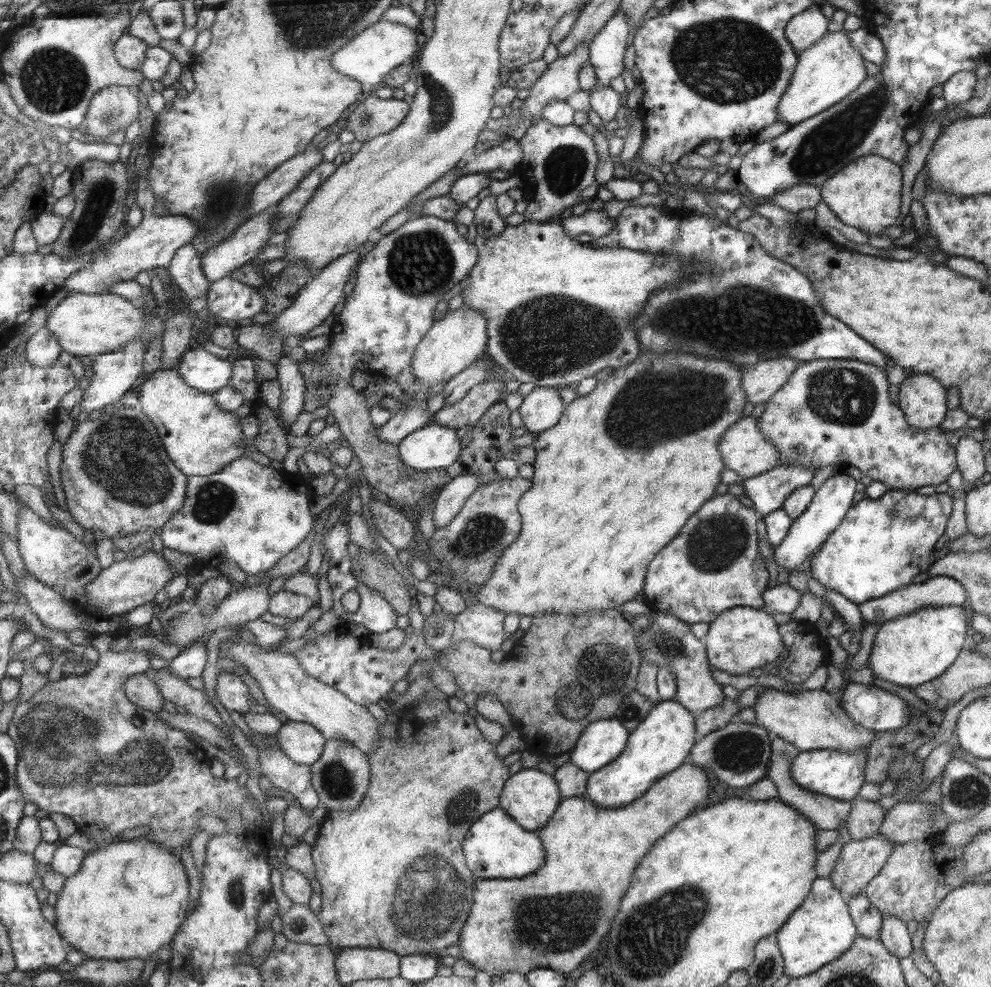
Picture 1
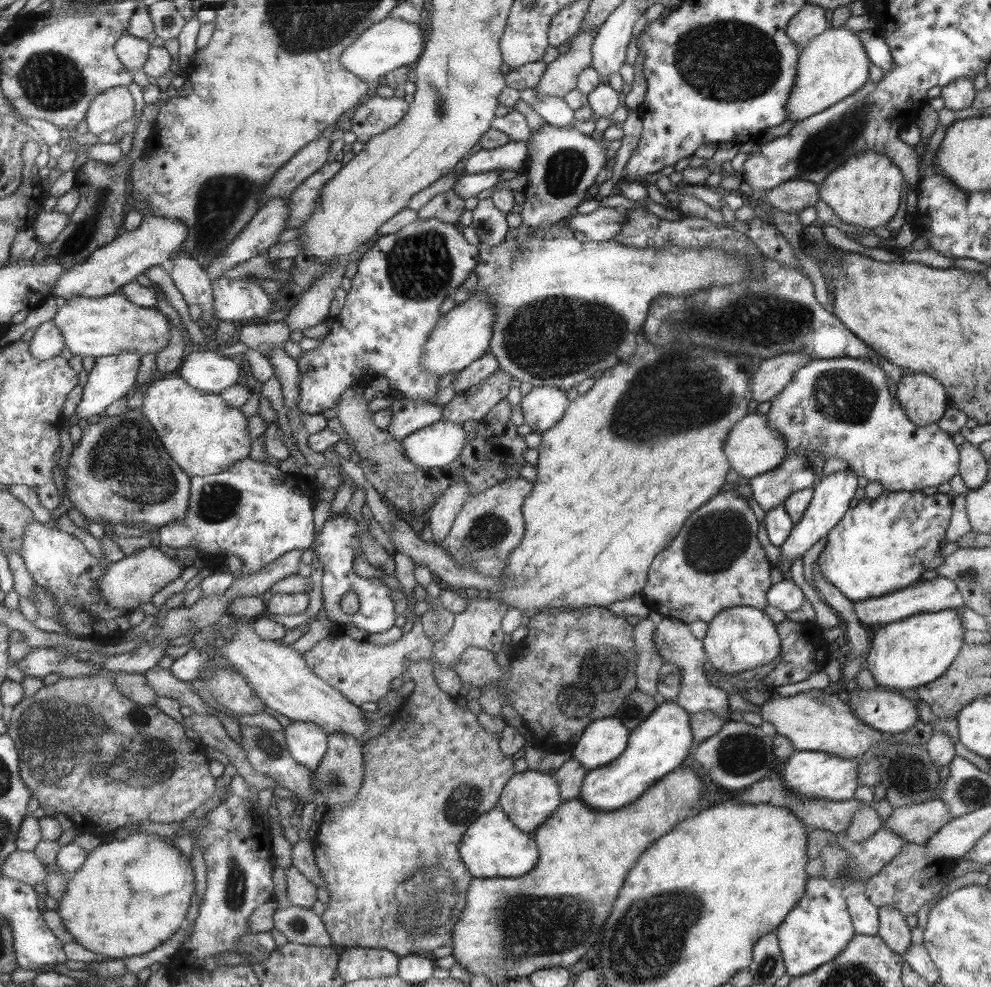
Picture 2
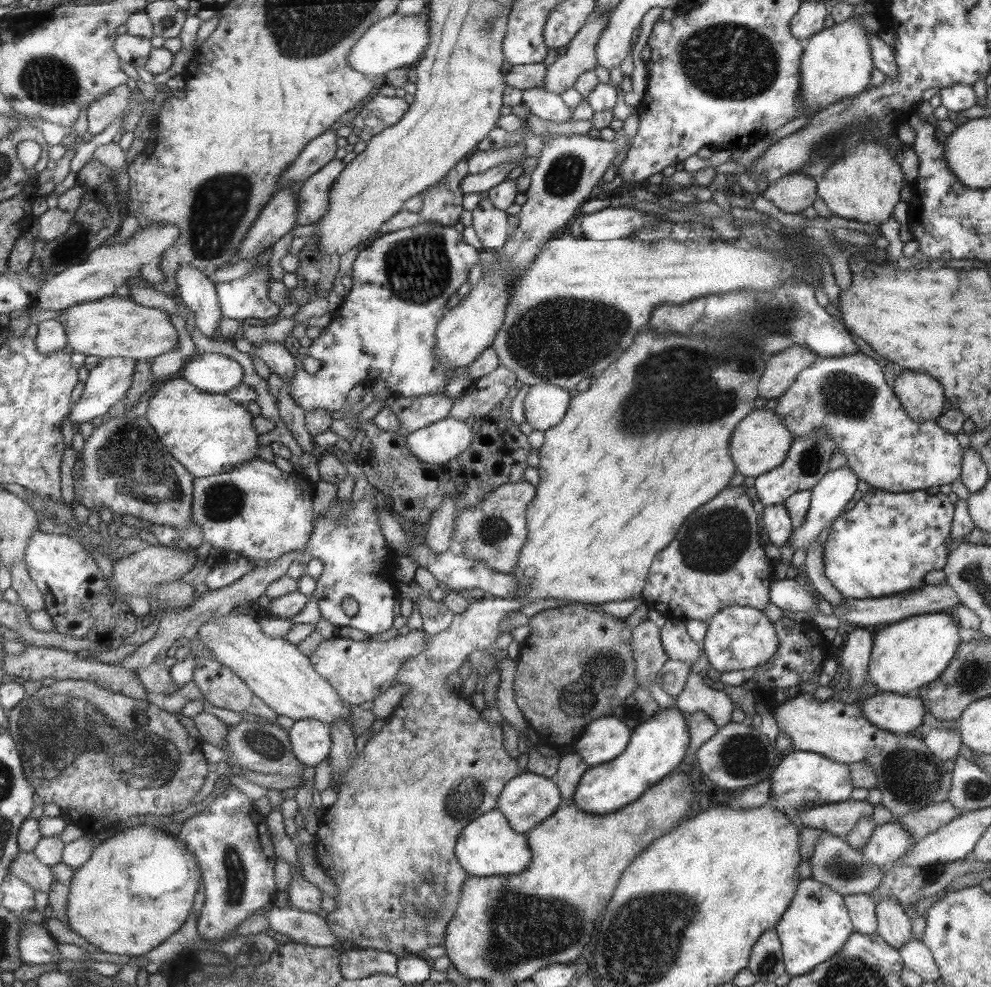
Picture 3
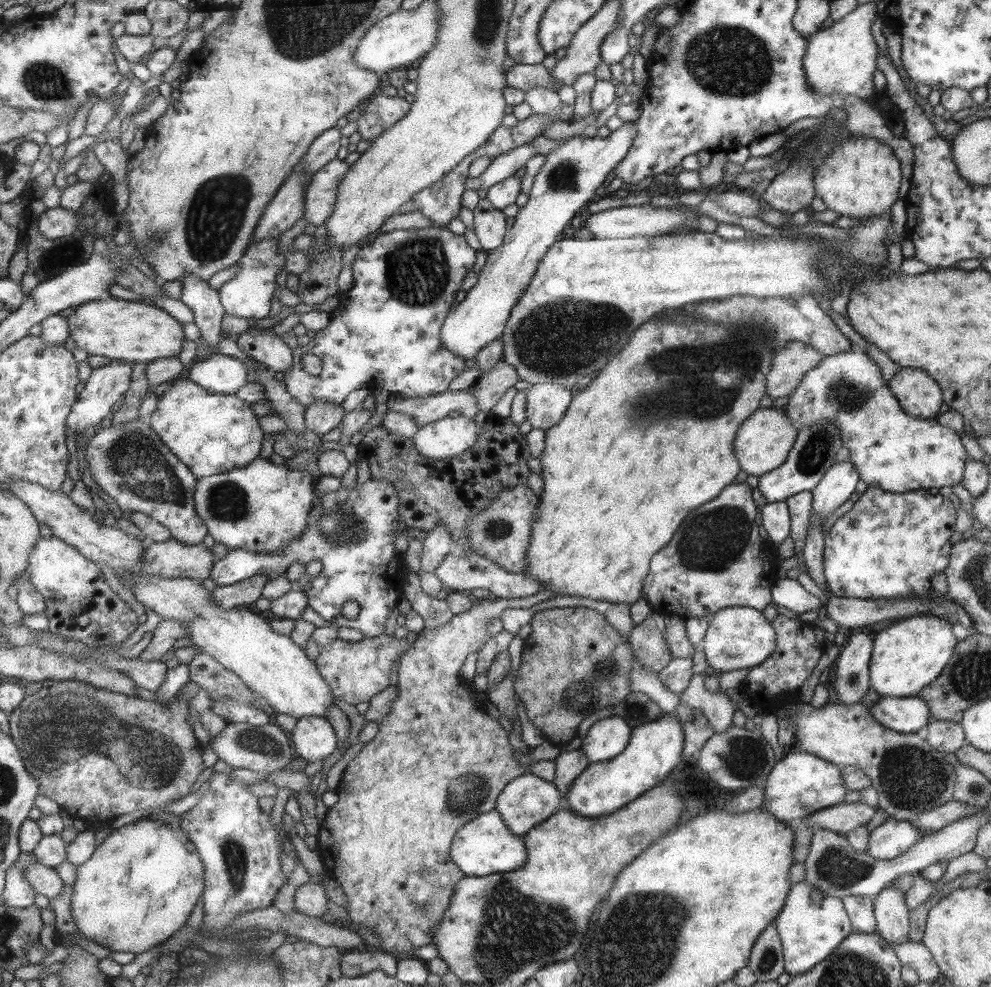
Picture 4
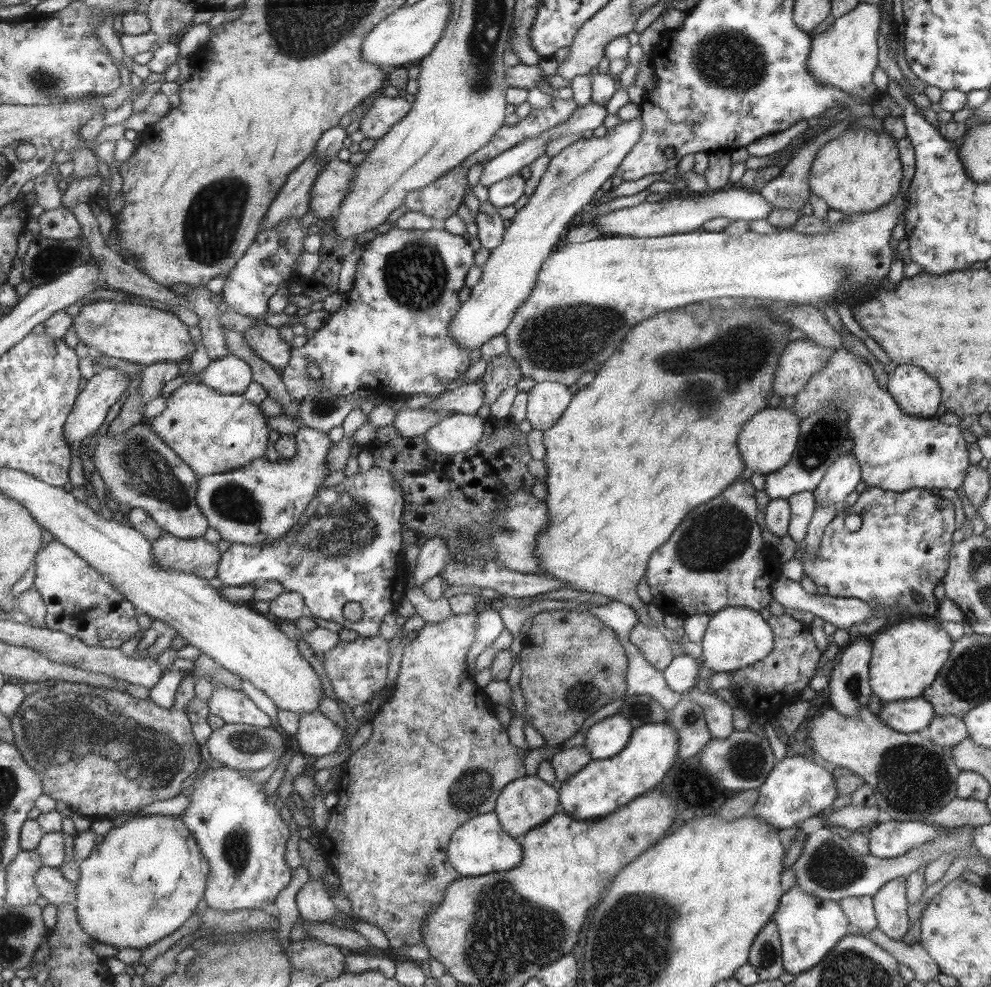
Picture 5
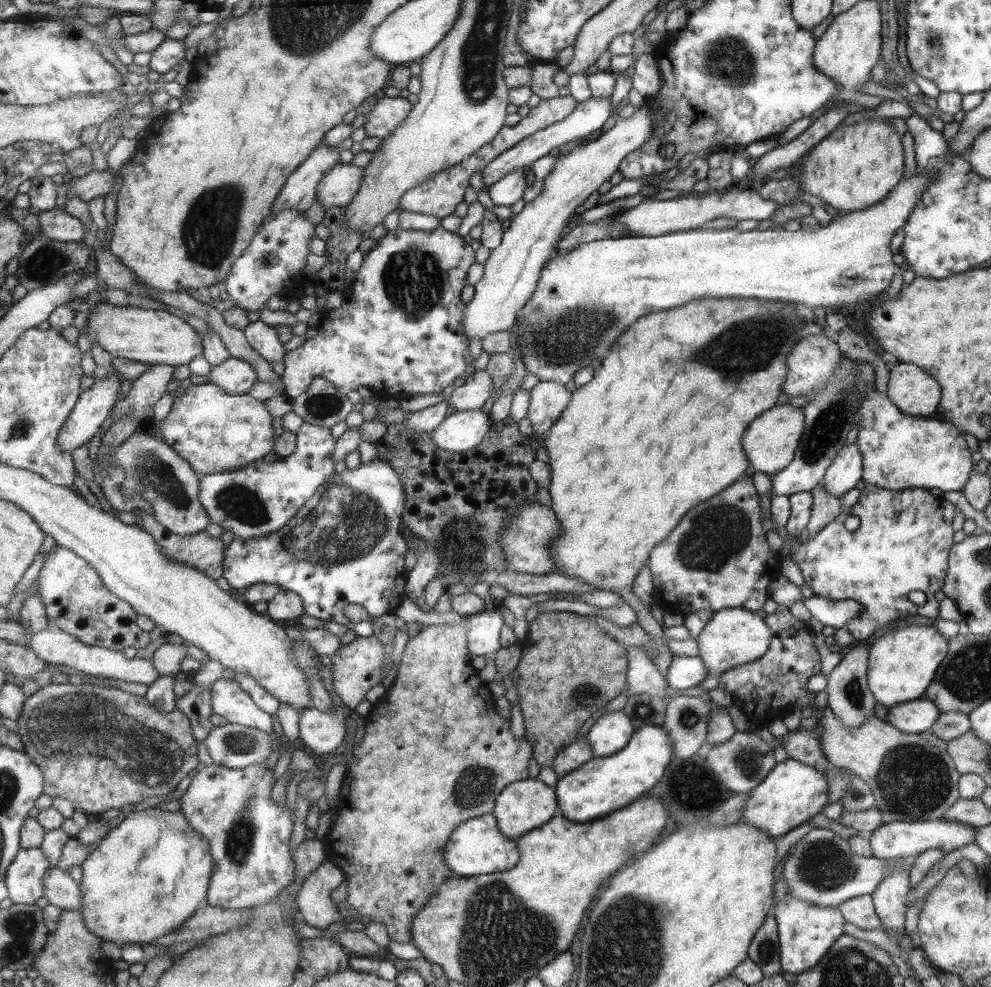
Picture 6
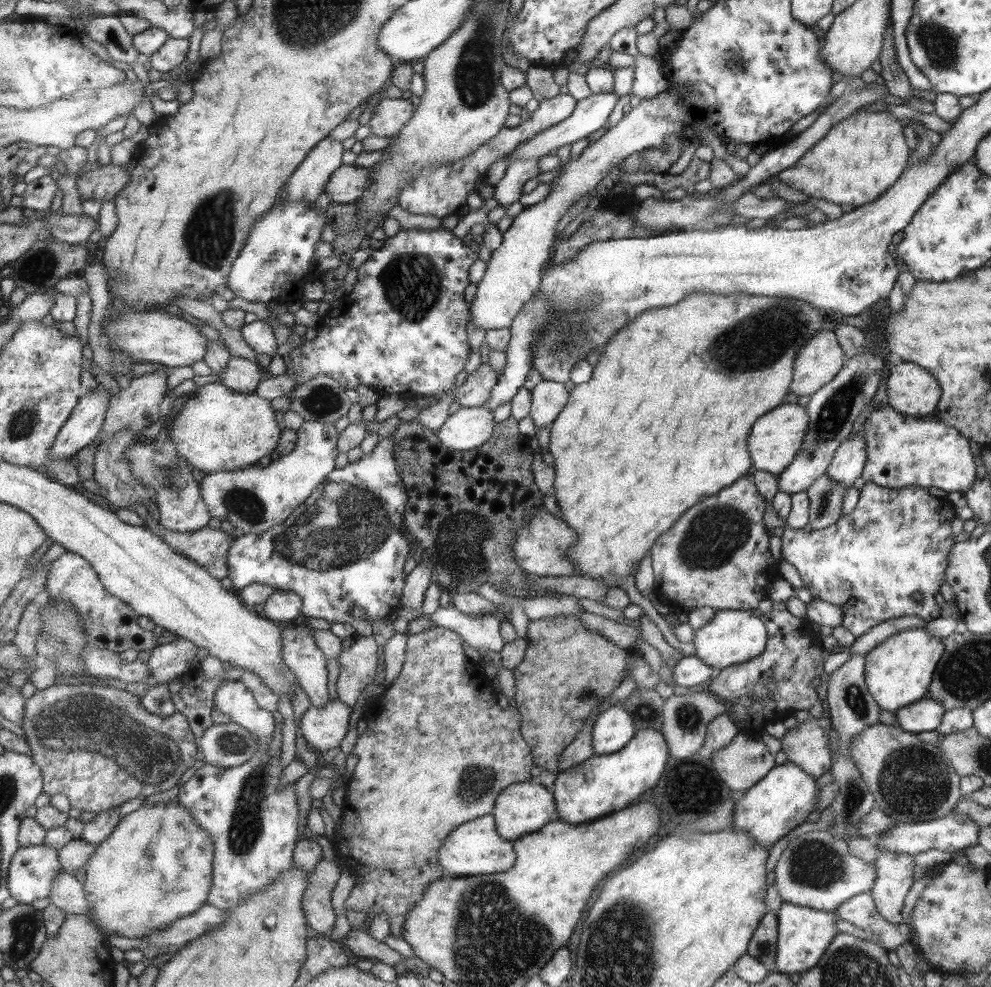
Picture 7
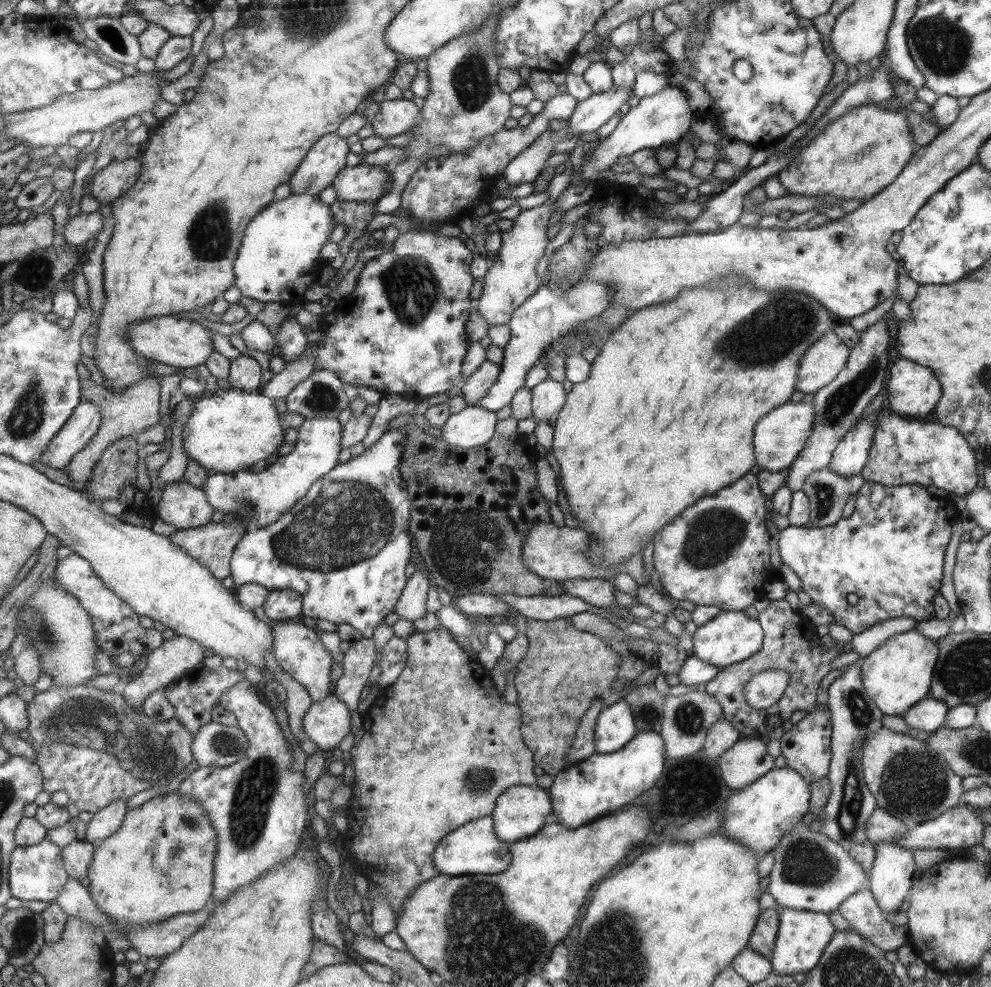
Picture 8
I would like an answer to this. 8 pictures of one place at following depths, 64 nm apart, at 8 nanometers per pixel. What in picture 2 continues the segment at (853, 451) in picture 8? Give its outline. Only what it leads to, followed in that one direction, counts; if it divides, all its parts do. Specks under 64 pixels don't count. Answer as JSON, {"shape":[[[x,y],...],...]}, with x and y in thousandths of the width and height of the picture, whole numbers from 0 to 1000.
{"shape":[[[857,474],[852,477],[844,477],[827,486],[825,492],[820,492],[820,506],[817,508],[810,524],[799,534],[795,545],[791,548],[788,557],[788,567],[800,569],[803,565],[811,563],[821,551],[825,551],[849,529],[853,521],[858,517],[858,509],[862,505],[866,494],[866,482]]]}

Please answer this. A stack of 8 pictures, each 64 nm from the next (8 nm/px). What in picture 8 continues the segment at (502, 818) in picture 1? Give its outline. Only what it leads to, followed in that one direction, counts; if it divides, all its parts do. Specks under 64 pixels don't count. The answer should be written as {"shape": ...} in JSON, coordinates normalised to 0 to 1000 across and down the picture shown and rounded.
{"shape":[[[496,827],[472,833],[472,835],[458,841],[458,845],[449,847],[449,850],[442,856],[441,861],[438,862],[437,868],[439,876],[442,877],[446,886],[452,886],[452,888],[509,884],[509,881],[513,881],[518,872],[515,865],[515,855],[506,853],[502,849]]]}

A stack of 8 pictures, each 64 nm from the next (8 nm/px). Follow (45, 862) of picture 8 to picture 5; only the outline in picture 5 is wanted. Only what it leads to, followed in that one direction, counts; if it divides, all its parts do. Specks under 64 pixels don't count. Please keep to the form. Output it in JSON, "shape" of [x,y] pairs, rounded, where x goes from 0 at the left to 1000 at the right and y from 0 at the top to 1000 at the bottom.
{"shape":[[[23,861],[18,870],[9,877],[9,905],[5,910],[8,917],[26,918],[38,914],[43,906],[37,897],[36,887],[44,876],[38,861]]]}

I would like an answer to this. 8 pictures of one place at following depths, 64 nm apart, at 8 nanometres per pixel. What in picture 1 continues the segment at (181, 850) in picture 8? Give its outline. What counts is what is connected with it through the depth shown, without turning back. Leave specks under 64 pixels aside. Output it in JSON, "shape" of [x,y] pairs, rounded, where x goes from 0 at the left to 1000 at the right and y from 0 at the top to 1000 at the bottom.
{"shape":[[[136,849],[129,853],[117,854],[101,862],[92,863],[85,872],[83,881],[77,888],[70,889],[67,893],[63,904],[59,906],[55,921],[58,922],[58,940],[63,945],[63,948],[72,959],[85,965],[89,972],[121,974],[137,971],[147,974],[153,967],[172,956],[183,938],[188,934],[192,922],[190,889],[183,874],[183,869],[174,866],[170,858],[165,858],[161,854],[155,854],[150,849]]]}

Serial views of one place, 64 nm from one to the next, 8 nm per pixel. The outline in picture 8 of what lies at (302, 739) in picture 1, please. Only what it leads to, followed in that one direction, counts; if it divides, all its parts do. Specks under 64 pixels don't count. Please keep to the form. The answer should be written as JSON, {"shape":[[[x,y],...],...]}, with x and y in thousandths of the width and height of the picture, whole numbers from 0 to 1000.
{"shape":[[[338,703],[325,711],[317,711],[306,727],[311,748],[322,761],[336,760],[353,740],[353,715]]]}

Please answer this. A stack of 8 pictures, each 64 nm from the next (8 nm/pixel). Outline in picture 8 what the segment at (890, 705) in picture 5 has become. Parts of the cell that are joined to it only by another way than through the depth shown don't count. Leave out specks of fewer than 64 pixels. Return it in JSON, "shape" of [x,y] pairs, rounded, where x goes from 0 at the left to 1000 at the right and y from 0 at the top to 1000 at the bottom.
{"shape":[[[940,706],[925,711],[920,718],[916,718],[909,726],[916,738],[922,740],[933,740],[943,742],[953,736],[955,724],[958,722],[958,715]]]}

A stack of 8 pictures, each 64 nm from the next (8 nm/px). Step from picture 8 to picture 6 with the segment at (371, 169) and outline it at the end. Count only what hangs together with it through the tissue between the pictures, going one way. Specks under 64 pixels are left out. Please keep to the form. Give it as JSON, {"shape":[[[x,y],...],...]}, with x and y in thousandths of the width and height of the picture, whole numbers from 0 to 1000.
{"shape":[[[339,165],[320,186],[321,203],[330,212],[349,209],[365,184],[366,171],[354,165]]]}

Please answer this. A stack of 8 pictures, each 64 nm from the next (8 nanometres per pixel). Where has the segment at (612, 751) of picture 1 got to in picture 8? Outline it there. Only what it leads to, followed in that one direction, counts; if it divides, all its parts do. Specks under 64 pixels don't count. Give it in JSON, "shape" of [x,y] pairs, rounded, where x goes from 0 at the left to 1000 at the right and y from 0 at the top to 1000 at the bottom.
{"shape":[[[628,709],[609,716],[603,724],[599,741],[600,762],[603,764],[630,759],[645,742],[634,712]]]}

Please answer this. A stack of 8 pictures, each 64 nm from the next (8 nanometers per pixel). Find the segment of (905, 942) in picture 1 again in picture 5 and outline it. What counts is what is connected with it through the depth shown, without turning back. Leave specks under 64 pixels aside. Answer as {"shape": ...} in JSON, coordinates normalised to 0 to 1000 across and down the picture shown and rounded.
{"shape":[[[903,890],[896,894],[881,908],[881,917],[884,919],[885,941],[900,952],[912,952],[918,940],[918,930],[915,926],[917,915],[914,912],[914,890]]]}

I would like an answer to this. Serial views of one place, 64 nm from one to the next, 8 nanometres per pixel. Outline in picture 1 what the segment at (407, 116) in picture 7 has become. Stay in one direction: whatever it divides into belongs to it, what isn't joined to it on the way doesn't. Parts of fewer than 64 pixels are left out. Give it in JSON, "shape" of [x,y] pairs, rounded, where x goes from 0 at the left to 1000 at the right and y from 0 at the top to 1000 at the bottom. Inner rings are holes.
{"shape":[[[372,91],[353,116],[350,131],[358,136],[359,142],[368,145],[404,128],[413,118],[414,110],[408,101],[385,101],[376,91]],[[367,117],[370,118],[369,128],[365,126]]]}

